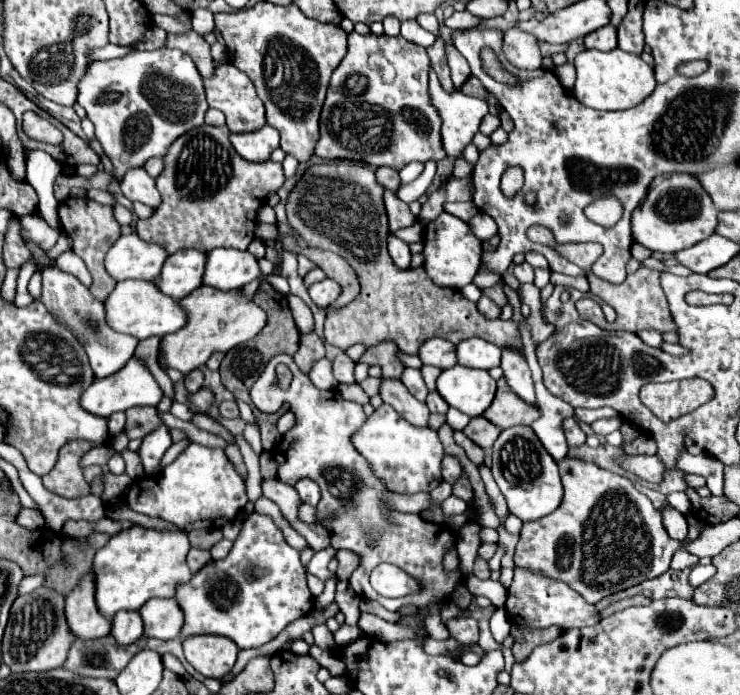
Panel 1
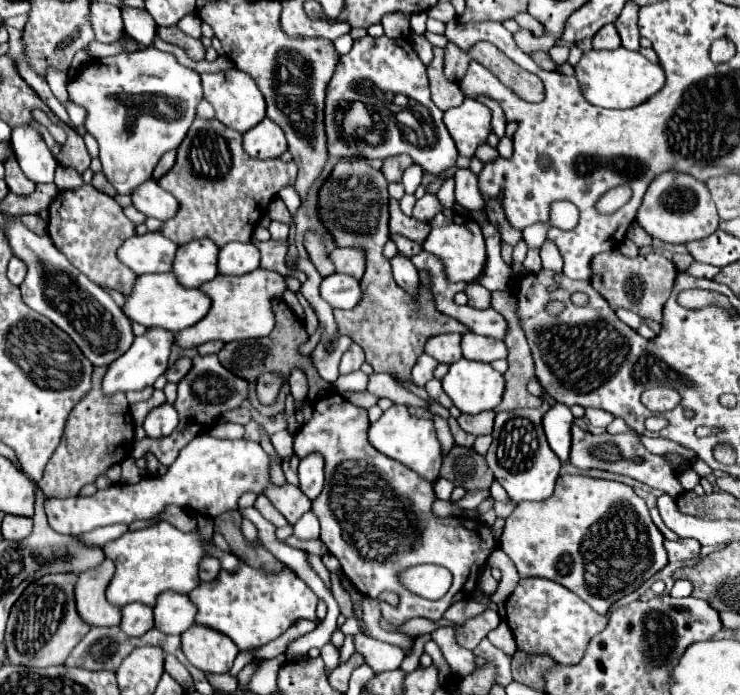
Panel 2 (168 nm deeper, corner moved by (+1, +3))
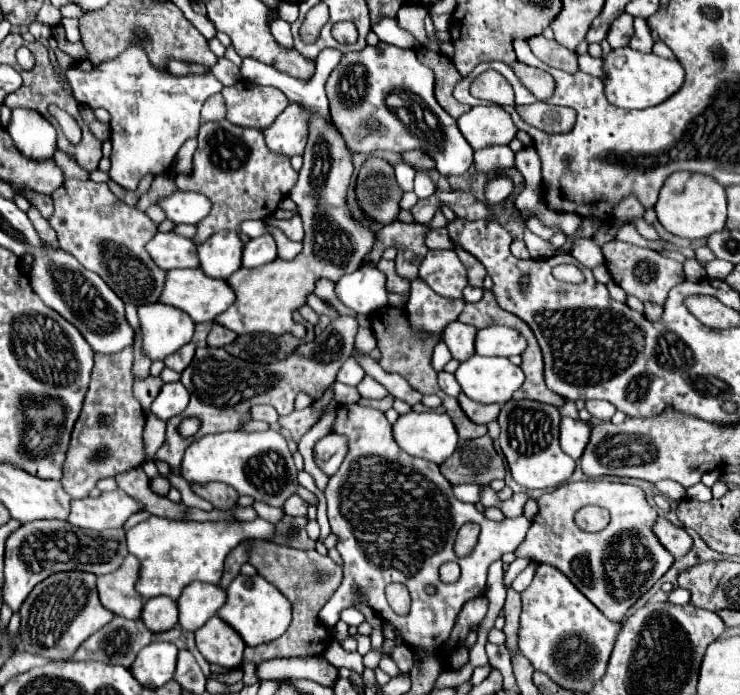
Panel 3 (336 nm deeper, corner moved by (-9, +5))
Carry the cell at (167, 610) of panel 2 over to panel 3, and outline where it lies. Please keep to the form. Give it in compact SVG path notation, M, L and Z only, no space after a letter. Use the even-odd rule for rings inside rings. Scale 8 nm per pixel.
M195 582L183 590L177 602L181 628L195 632L217 614L217 610L227 602L227 594L225 588L219 588L219 584Z

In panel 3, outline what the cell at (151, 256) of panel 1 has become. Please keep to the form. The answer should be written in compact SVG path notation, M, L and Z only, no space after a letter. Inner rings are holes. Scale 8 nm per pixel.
M157 232L155 240L151 240L147 246L147 252L155 260L155 264L163 270L173 268L197 268L199 256L197 256L197 244L191 238L179 236L175 232Z

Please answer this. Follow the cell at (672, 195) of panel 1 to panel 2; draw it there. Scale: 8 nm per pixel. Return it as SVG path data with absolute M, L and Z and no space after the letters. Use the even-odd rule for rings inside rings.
M683 172L659 174L651 182L635 220L649 236L665 244L687 244L703 240L719 226L719 216L707 186L701 180Z

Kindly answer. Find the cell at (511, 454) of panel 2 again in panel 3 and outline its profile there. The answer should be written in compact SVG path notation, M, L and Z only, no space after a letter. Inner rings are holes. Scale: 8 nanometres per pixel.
M509 400L499 412L499 444L507 458L513 478L521 486L531 488L557 488L571 478L575 470L575 460L571 460L559 448L559 410L555 406L537 400Z

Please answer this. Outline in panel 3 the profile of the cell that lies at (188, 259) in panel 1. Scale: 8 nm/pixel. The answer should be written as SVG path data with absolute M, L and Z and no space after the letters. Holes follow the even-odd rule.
M231 230L217 232L199 246L201 270L213 278L227 280L241 268L241 256L243 242L239 240L239 234Z

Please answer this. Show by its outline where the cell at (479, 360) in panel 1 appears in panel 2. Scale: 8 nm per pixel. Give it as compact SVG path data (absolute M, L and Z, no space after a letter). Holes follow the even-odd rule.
M473 332L465 334L461 340L463 358L479 360L479 362L493 362L507 356L507 348L501 340L493 340L487 336L477 336Z

